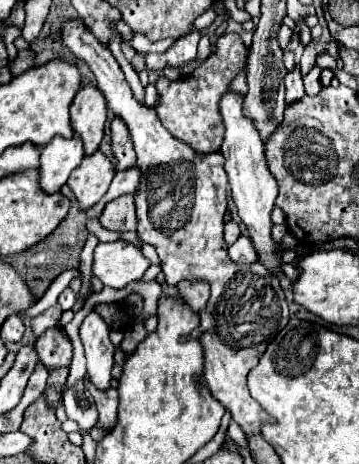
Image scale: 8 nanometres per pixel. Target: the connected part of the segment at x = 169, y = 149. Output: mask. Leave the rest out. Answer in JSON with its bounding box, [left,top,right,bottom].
[63,19,289,437]

